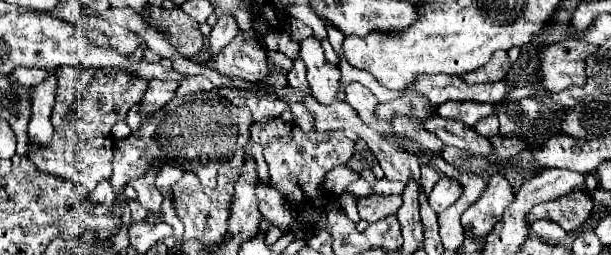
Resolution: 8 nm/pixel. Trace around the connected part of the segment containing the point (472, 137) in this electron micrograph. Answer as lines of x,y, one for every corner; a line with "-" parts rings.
431,116
429,120
423,122
423,128
427,132
437,134
443,140
443,144
447,144
447,146
469,150
471,154
479,154
479,156
489,156
489,152
491,152
489,140
483,138
481,134
477,134
473,128
465,126
463,122
449,120
443,116

